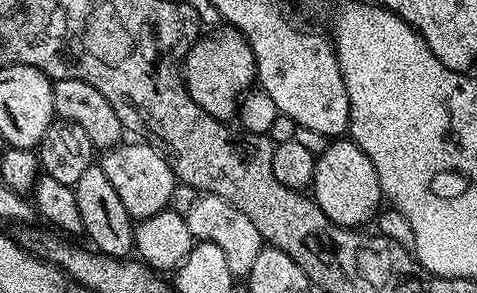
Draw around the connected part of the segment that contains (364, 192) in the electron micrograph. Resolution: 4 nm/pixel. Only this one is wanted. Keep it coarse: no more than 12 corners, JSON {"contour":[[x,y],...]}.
{"contour":[[334,139],[311,196],[332,224],[360,229],[383,204],[365,151]]}

